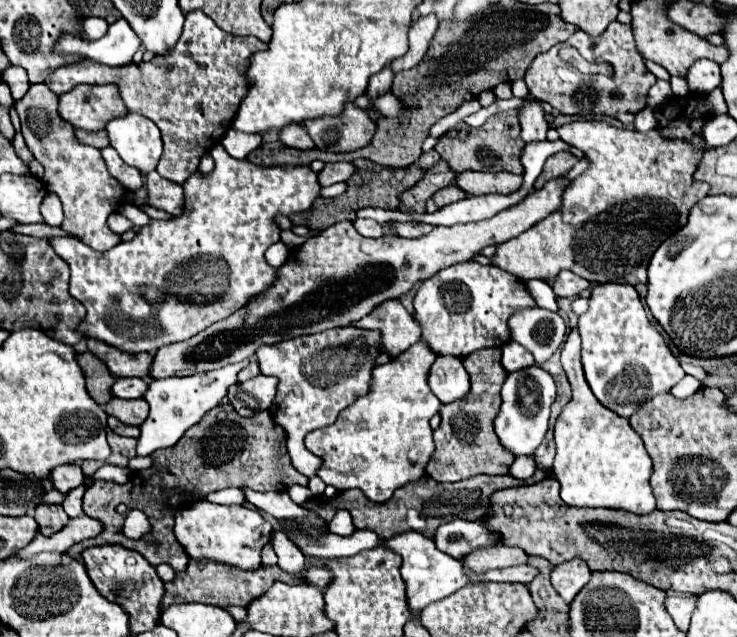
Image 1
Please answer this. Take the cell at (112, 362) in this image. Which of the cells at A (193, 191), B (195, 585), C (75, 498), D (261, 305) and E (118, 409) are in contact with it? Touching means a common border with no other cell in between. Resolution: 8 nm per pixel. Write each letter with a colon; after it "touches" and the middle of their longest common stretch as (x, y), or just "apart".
A: touches (118, 348)
B: apart
C: apart
D: touches (149, 365)
E: apart

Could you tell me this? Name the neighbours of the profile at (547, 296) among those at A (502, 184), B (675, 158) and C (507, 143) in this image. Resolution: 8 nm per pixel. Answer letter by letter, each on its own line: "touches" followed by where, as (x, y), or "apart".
A: apart
B: touches (536, 278)
C: apart

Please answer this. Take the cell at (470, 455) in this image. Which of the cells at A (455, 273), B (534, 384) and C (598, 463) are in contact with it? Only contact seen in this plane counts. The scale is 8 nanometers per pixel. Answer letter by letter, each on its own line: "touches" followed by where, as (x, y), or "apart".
A: touches (481, 349)
B: touches (495, 417)
C: apart

